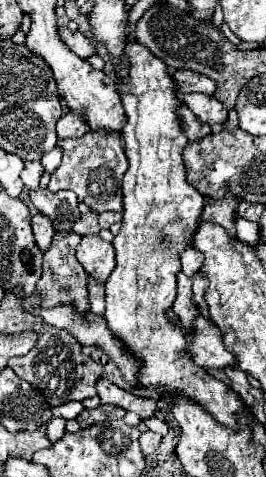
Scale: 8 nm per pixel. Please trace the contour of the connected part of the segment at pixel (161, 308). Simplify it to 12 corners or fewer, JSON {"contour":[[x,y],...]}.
{"contour":[[129,38],[115,84],[123,226],[109,328],[143,386],[235,428],[237,392],[167,316],[205,198],[183,174],[179,92]]}

